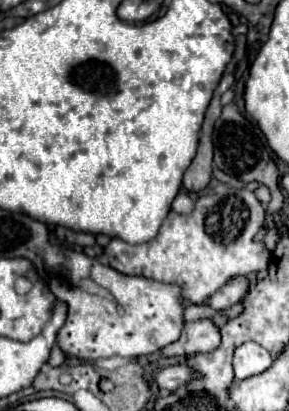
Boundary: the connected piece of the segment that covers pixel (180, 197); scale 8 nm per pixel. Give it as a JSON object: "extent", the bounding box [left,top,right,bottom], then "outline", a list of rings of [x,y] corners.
{"extent":[172,191,194,215],"outline":[[[180,191],[172,203],[172,209],[184,215],[191,212],[194,207],[194,201],[183,191]]]}

